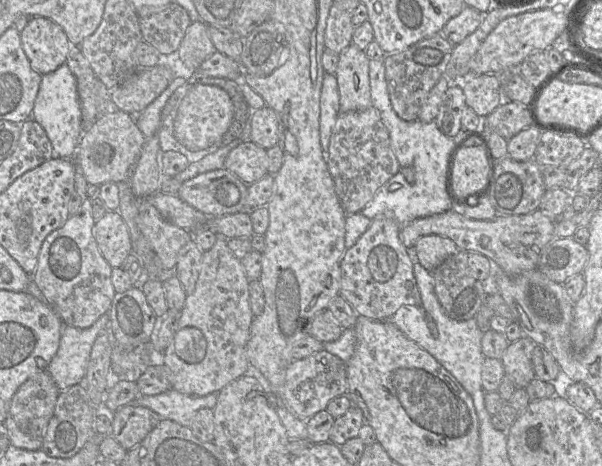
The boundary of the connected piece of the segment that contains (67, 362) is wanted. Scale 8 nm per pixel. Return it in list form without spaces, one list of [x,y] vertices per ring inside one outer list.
[[[105,313],[88,328],[76,328],[63,324],[59,348],[46,368],[46,371],[53,378],[60,391],[83,382],[92,346],[99,333],[109,328],[109,324],[110,318],[108,313]]]

